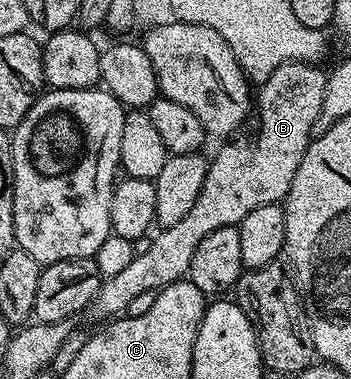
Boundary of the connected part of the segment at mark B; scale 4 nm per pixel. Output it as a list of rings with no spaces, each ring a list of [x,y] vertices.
[[[285,63],[280,65],[280,69],[276,69],[267,77],[256,91],[256,119],[258,115],[258,132],[254,135],[254,143],[230,143],[234,141],[226,141],[222,148],[215,153],[214,159],[209,160],[206,176],[204,177],[204,185],[200,185],[200,197],[196,197],[196,201],[192,204],[192,209],[188,209],[188,214],[184,216],[181,221],[176,221],[176,225],[159,230],[158,236],[147,245],[146,248],[139,250],[135,254],[134,260],[126,266],[124,270],[115,275],[107,275],[103,278],[102,284],[98,286],[96,297],[92,297],[88,308],[88,315],[94,319],[102,319],[101,321],[110,321],[115,317],[121,316],[125,312],[128,301],[132,301],[139,293],[148,293],[153,291],[155,293],[162,290],[162,288],[172,285],[173,283],[185,280],[190,273],[190,262],[192,261],[192,253],[196,253],[196,249],[200,245],[200,241],[204,241],[204,237],[208,237],[208,233],[212,233],[221,227],[233,227],[242,222],[244,217],[248,217],[248,213],[252,213],[252,209],[260,209],[260,205],[268,205],[269,203],[281,204],[285,200],[288,189],[292,185],[292,177],[296,177],[296,169],[300,169],[300,161],[304,161],[304,153],[308,149],[311,138],[314,135],[314,126],[316,125],[316,117],[320,117],[320,105],[324,105],[324,89],[326,88],[327,72],[321,71],[321,66],[312,63]]]

